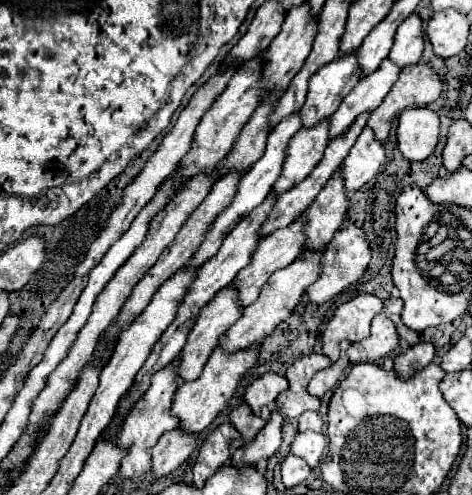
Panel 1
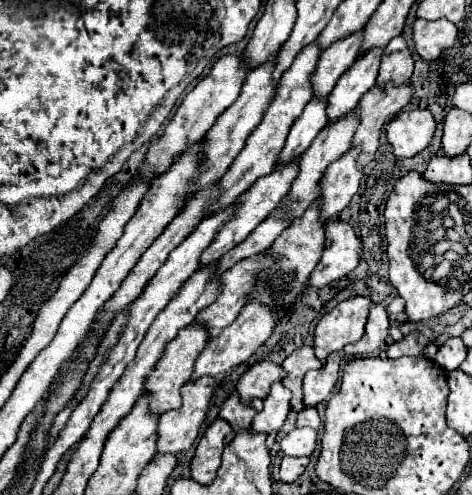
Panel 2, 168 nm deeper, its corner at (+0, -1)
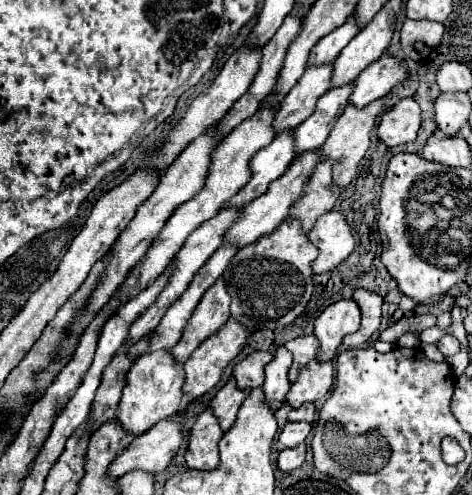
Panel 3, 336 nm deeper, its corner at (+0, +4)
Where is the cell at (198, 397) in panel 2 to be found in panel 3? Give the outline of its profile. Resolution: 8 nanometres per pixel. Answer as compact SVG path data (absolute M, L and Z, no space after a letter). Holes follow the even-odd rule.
M172 417L164 419L158 425L154 425L150 431L138 435L128 449L112 461L108 467L108 477L120 479L122 475L130 471L146 471L146 473L162 473L168 465L174 453L178 451L182 443L182 421Z

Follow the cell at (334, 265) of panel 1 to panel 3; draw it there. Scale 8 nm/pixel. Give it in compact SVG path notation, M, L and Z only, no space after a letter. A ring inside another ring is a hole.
M328 211L316 219L308 239L318 247L318 257L312 263L314 273L334 271L354 249L352 231L340 211Z

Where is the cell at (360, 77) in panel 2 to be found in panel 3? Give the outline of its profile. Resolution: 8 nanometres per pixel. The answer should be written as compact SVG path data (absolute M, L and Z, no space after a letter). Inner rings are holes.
M352 83L344 87L336 87L326 91L316 105L316 111L296 127L296 157L300 153L318 149L328 139L328 133L340 113L344 113L344 107L348 105L348 95L352 93Z

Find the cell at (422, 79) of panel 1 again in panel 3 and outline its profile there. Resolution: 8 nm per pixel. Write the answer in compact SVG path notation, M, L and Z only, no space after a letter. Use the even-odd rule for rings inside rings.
M378 99L378 101L372 101L368 107L364 109L356 109L354 105L348 105L344 109L344 113L338 117L336 125L332 127L326 143L316 151L316 155L320 157L320 161L328 159L328 161L334 161L334 167L332 167L332 183L338 185L338 189L346 189L348 183L352 181L352 177L356 175L356 169L358 169L358 163L362 161L364 153L368 151L370 147L370 131L372 127L376 125L376 117L380 115L382 111L382 105L384 101Z

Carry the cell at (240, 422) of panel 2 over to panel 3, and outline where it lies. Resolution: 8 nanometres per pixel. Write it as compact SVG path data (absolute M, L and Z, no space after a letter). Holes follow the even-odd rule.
M230 377L228 383L216 393L216 397L212 399L210 407L212 407L214 417L220 421L222 431L228 431L234 425L236 413L238 413L238 409L240 409L244 399L246 399L246 393L236 387L234 377Z

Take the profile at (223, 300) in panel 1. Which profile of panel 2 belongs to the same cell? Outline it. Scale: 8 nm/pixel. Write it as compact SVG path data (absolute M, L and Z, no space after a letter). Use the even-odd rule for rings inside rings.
M194 322L192 326L186 326L184 330L180 330L178 336L174 338L174 342L168 344L164 356L156 364L156 370L146 380L146 392L152 394L152 402L150 402L150 410L152 412L164 414L164 412L168 412L172 408L180 408L182 406L180 388L192 378L194 362L200 356L200 352L204 350L206 344L208 344L208 330L206 330L204 324L198 324L198 322Z

